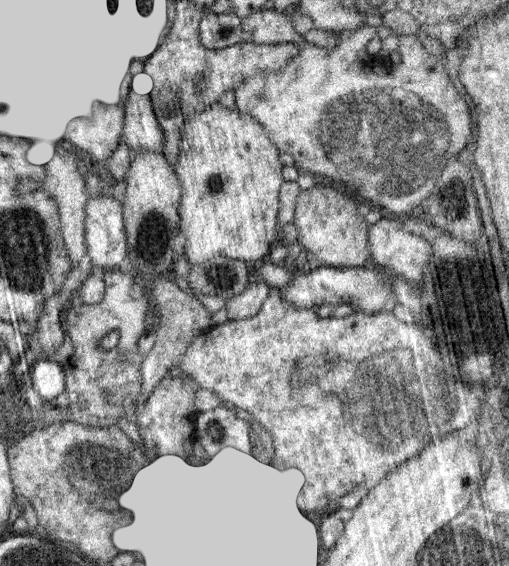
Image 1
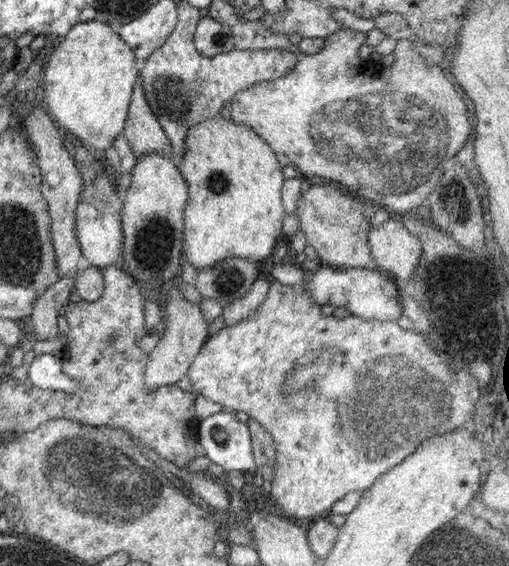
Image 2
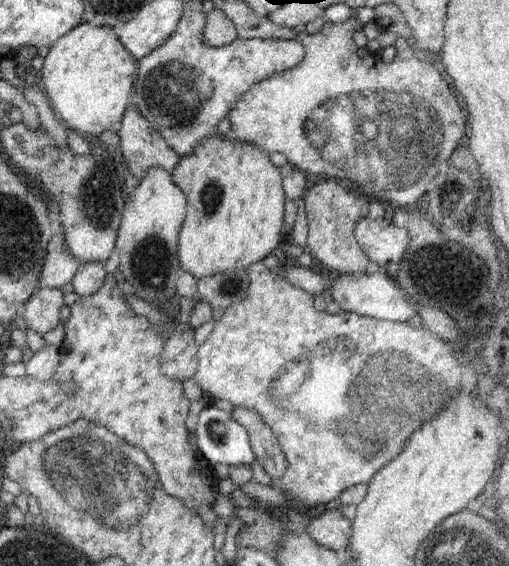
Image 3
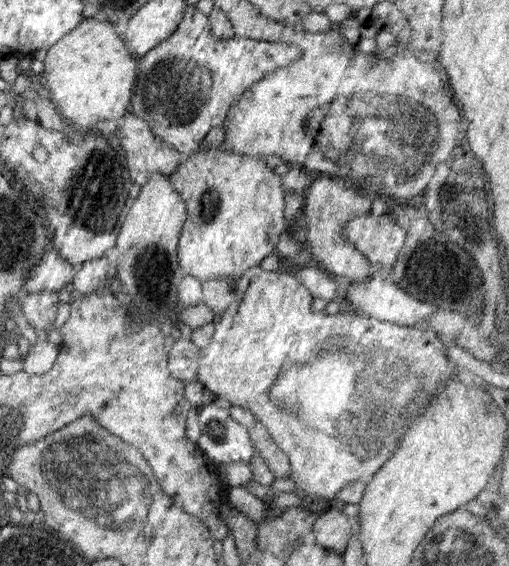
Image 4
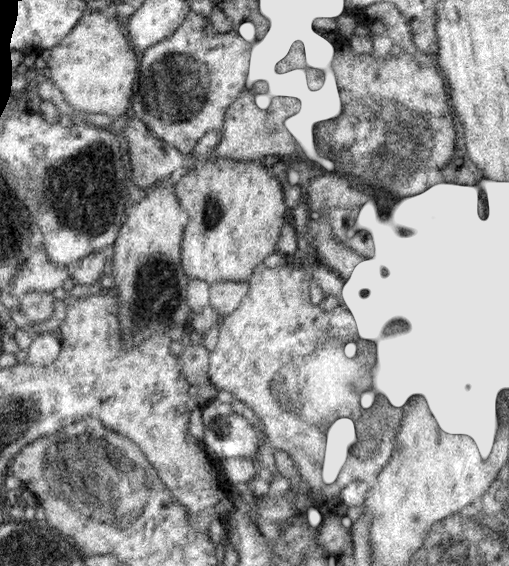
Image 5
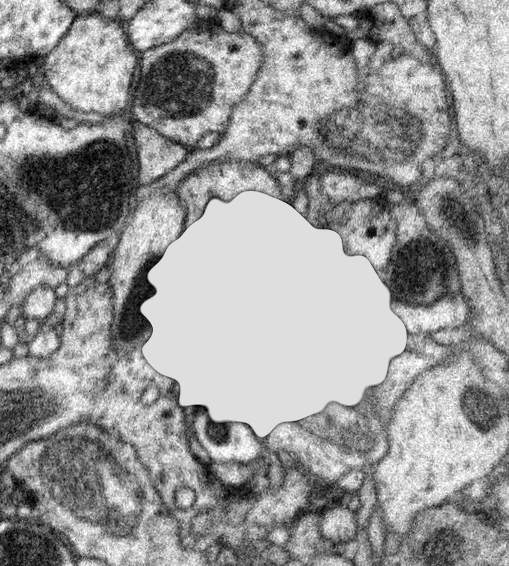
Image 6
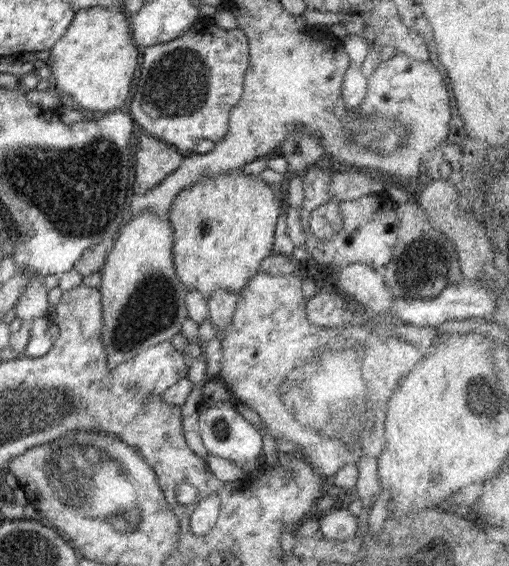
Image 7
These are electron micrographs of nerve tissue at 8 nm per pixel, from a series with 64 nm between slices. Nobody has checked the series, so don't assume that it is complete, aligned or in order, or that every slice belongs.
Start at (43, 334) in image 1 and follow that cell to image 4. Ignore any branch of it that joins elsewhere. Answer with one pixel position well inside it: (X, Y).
(41, 307)

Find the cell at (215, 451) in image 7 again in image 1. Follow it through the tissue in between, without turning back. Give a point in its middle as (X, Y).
(227, 440)

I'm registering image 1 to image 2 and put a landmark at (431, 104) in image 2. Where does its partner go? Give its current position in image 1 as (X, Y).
(431, 103)

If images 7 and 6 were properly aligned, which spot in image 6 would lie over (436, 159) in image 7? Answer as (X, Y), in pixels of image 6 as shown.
(433, 158)

